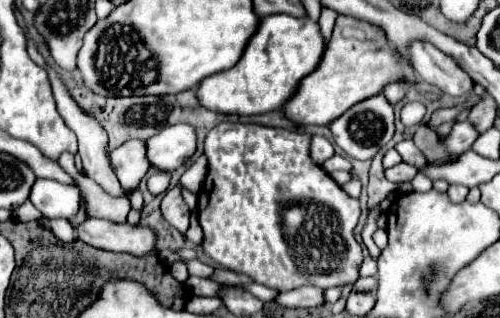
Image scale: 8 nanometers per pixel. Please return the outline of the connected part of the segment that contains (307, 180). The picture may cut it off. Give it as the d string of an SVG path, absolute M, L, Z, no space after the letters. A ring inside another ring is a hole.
M223 121L219 123L215 129L209 131L207 139L205 139L205 155L209 159L209 173L203 181L203 193L199 191L199 219L203 219L203 229L205 229L205 237L203 237L203 251L217 261L219 265L237 271L237 273L245 273L249 275L255 283L279 289L279 291L291 291L295 287L301 285L315 285L321 289L329 289L335 285L347 285L347 283L355 283L359 279L359 265L363 261L363 253L361 247L357 245L355 237L353 237L353 229L357 225L359 219L359 201L349 197L317 163L313 163L311 159L311 133L295 133L295 131L287 131L287 129L275 129L275 127L263 127L257 123L229 123Z

